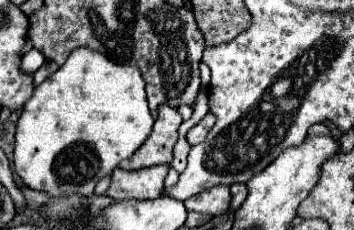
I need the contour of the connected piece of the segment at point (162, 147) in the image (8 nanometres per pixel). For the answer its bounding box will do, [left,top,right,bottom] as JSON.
[120,104,182,170]

